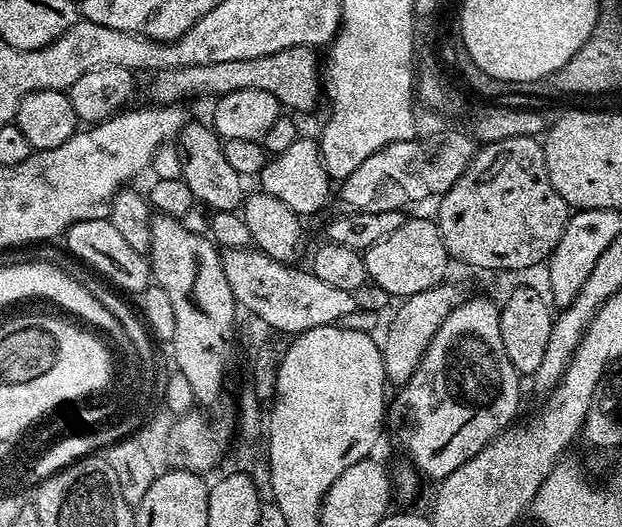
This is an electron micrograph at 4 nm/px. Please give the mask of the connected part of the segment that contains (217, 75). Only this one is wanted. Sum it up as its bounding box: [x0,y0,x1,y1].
[149,45,323,113]

